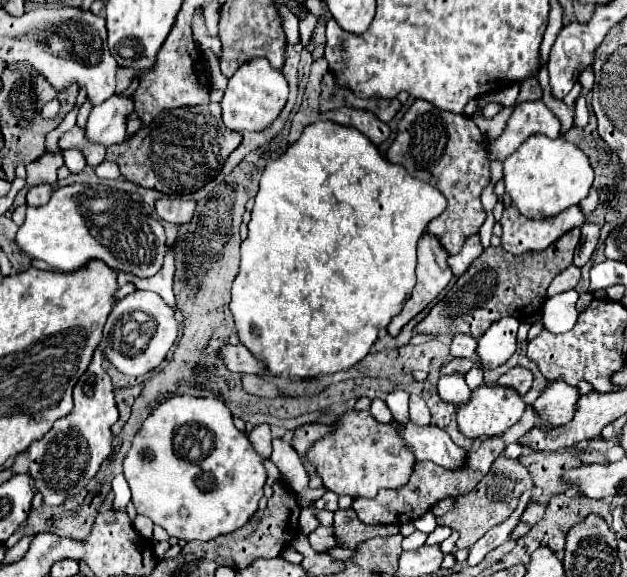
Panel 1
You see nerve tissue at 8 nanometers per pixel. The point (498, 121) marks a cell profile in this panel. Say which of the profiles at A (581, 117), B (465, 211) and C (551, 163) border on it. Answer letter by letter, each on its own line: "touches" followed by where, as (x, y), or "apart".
A: apart
B: touches (479, 129)
C: apart

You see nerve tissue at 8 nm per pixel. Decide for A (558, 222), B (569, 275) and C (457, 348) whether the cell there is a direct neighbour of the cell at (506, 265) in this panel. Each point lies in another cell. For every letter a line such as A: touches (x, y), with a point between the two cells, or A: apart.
A: touches (540, 250)
B: touches (553, 279)
C: touches (466, 334)

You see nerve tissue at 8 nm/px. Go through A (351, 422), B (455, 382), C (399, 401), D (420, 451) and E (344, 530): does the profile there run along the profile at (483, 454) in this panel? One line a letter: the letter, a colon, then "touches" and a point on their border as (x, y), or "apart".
A: touches (389, 489)
B: apart
C: apart
D: touches (444, 466)
E: touches (370, 524)

